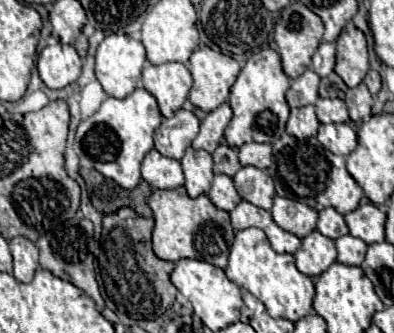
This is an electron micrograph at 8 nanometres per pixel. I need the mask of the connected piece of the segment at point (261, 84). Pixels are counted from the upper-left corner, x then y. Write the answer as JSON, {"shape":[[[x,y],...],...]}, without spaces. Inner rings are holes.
{"shape":[[[262,49],[262,51],[254,53],[246,61],[246,65],[242,67],[238,79],[234,81],[234,85],[230,89],[228,103],[234,111],[234,117],[224,131],[226,143],[230,147],[242,147],[242,143],[246,143],[246,141],[274,145],[280,139],[280,135],[284,133],[286,121],[290,115],[290,107],[284,97],[288,87],[290,87],[290,79],[282,71],[280,55],[272,49]],[[266,111],[268,111],[268,117],[266,117]]]}

